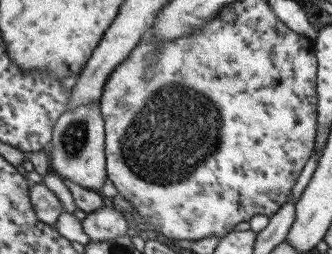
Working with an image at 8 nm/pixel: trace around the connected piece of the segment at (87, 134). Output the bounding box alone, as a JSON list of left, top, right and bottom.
[48,102,107,195]

